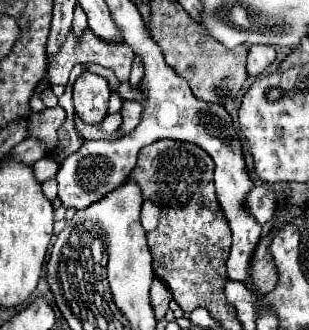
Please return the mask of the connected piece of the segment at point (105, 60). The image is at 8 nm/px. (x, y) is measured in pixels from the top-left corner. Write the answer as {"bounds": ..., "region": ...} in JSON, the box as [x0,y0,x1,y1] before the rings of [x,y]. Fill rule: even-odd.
{"bounds":[49,30,133,86],"region":[[[91,30],[83,34],[81,40],[77,40],[73,34],[67,36],[67,40],[61,46],[61,52],[49,60],[49,78],[51,84],[63,84],[67,86],[69,72],[75,64],[101,64],[105,68],[111,68],[117,78],[129,80],[133,52],[125,44],[107,44],[99,40]]]}

